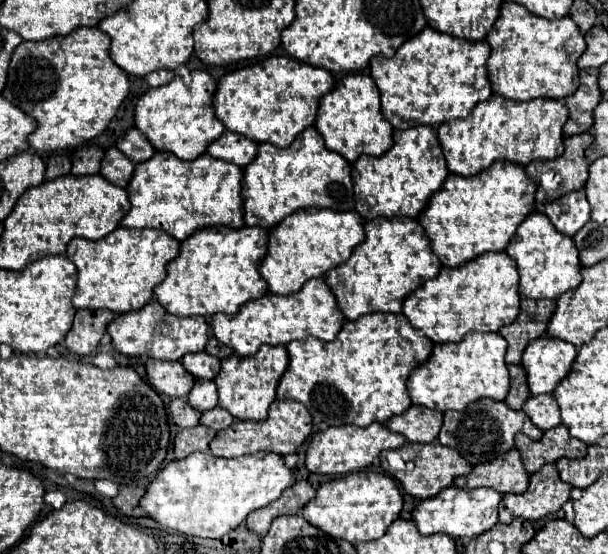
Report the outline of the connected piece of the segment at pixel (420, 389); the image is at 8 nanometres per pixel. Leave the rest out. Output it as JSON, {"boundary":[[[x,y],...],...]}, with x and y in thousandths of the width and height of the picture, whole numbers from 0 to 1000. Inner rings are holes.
{"boundary":[[[775,597],[762,616],[755,619],[729,619],[729,623],[712,623],[712,634],[706,641],[706,648],[692,659],[686,659],[679,666],[679,673],[669,684],[669,706],[676,717],[679,731],[696,731],[715,742],[765,742],[771,727],[788,724],[788,720],[814,720],[814,724],[827,724],[834,706],[837,706],[837,670],[834,670],[834,655],[827,648],[834,630],[834,616],[821,605],[821,601],[785,601]]]}

